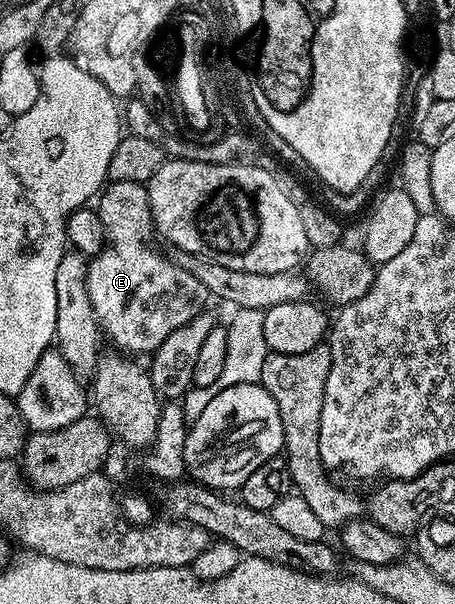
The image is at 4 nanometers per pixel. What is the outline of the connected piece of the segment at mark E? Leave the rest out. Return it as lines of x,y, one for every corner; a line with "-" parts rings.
120,180
109,182
99,194
98,212
100,222
104,228
106,244
103,251
88,261
88,274
86,275
86,291
90,291
90,303
94,307
96,324
100,326
103,336
113,341
115,348
125,355
137,355
145,353
151,355
157,347
166,339
166,335
173,333
178,327
182,327
188,321
193,321
205,308
205,298
192,298
185,296
184,301
156,301
152,293
148,293
148,277
156,285
164,281
164,277
172,277
176,285
181,285
183,292
189,294
198,290
198,279
192,274
182,271
168,261
163,252
152,250
150,245
155,236
155,225
150,211
148,188
143,182
132,180

